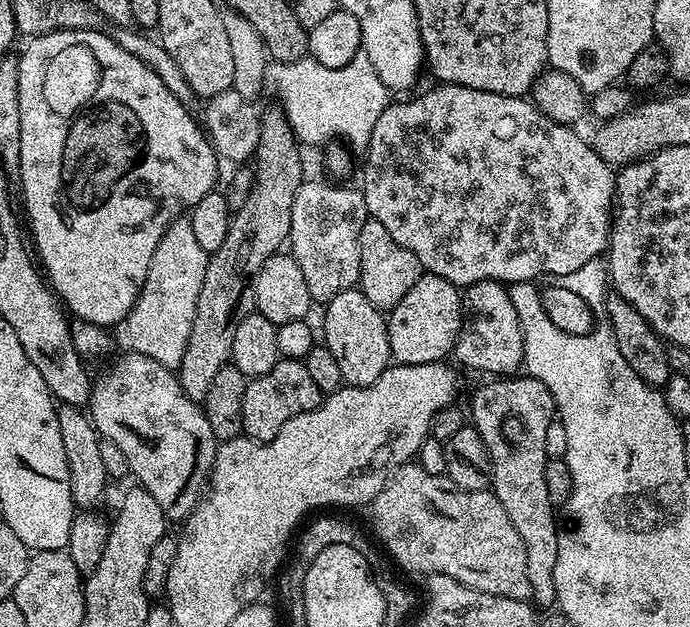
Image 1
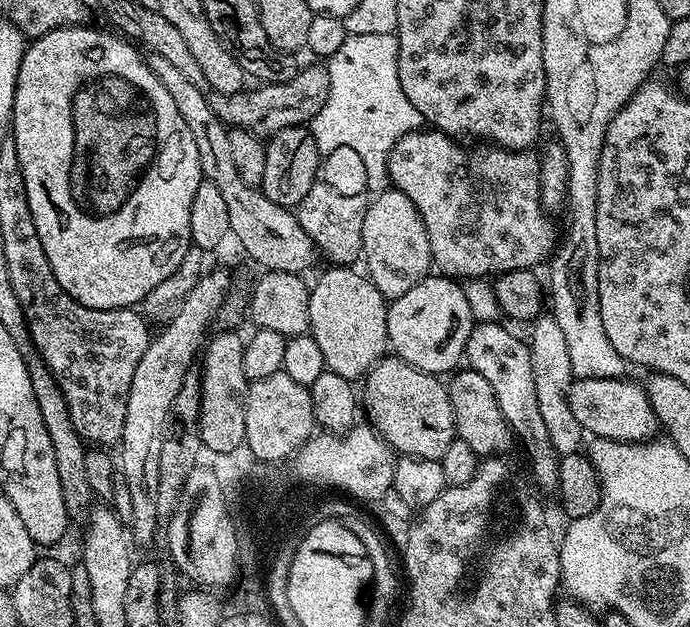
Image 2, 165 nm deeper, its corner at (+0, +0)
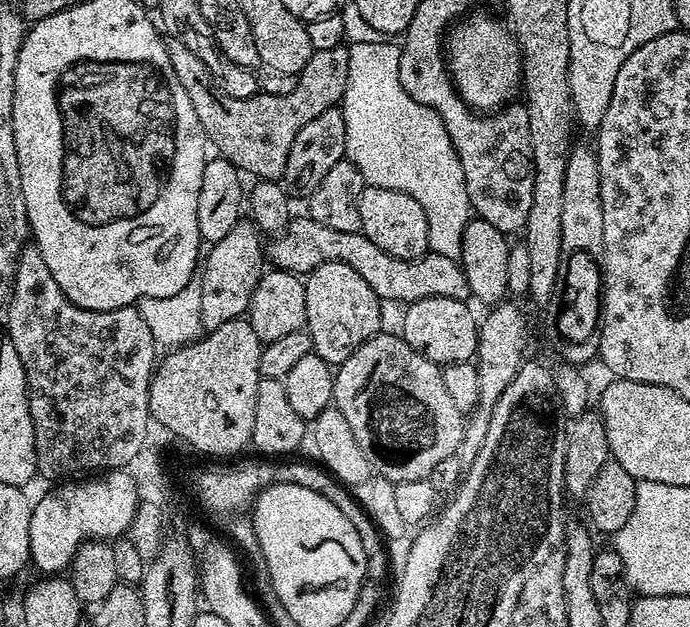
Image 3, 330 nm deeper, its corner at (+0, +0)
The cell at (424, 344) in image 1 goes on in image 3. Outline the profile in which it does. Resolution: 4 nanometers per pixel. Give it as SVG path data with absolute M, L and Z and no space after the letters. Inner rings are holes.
M422 298L407 305L404 312L402 335L406 343L418 354L435 364L467 364L475 357L476 343L480 341L477 317L472 317L469 305L454 298Z

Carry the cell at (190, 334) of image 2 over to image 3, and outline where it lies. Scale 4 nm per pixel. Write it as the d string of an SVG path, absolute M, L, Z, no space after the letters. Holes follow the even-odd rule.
M242 218L216 244L207 249L202 260L202 318L205 329L211 330L231 320L241 319L248 311L248 303L256 283L266 271L266 248L261 233L251 219Z

